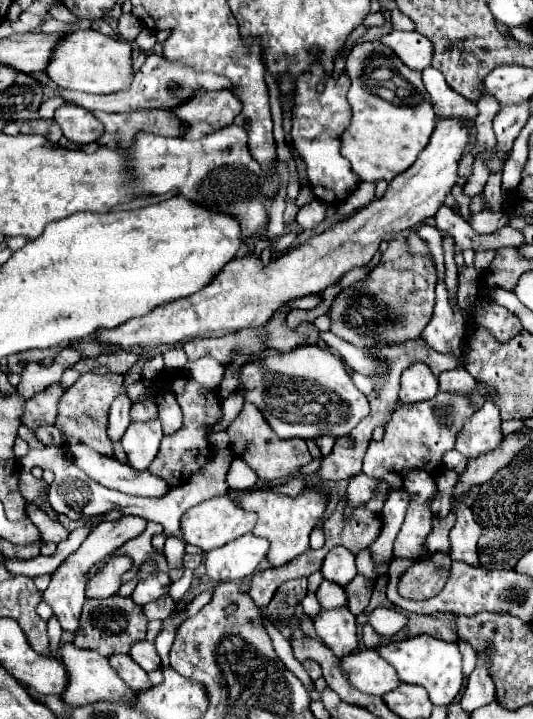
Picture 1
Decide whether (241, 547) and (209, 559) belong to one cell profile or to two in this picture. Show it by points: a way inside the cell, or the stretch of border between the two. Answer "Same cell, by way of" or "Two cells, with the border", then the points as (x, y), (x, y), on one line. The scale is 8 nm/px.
Same cell, by way of (227, 558)

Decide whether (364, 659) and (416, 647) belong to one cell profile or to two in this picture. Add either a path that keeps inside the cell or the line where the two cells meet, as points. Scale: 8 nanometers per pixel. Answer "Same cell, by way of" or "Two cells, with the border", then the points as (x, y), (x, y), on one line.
Two cells, with the border (376, 649), (376, 652), (379, 652), (380, 656), (396, 669), (403, 683)

